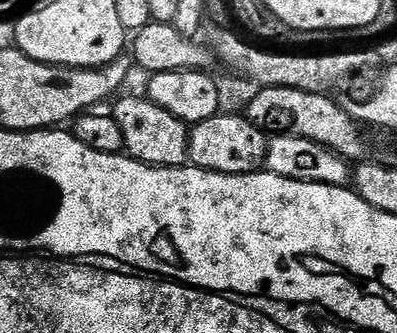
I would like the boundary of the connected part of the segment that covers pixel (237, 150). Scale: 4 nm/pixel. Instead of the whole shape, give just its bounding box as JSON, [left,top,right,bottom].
[189,112,269,174]

